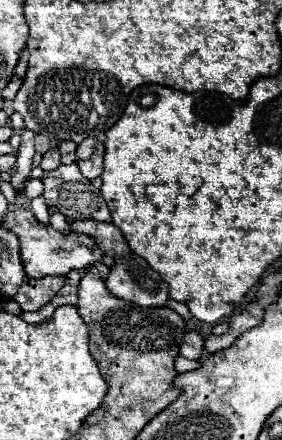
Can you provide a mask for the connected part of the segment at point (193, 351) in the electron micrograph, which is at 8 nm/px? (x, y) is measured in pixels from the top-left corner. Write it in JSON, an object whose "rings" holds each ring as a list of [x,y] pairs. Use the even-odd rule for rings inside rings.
{"rings":[[[188,332],[180,346],[180,356],[188,360],[200,360],[204,352],[204,336],[200,332]]]}

